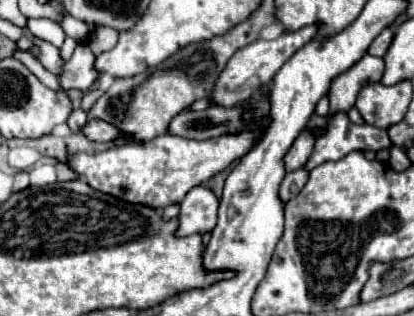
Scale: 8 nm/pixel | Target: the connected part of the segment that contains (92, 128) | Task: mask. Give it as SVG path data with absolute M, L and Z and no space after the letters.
M89 120L85 126L81 126L81 132L89 138L89 140L99 140L99 142L107 142L113 140L119 132L115 126L103 122L103 120Z

